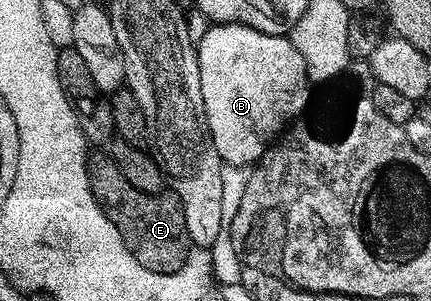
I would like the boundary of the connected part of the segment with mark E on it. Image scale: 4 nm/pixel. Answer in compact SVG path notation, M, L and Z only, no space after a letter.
M109 160L93 163L90 171L90 186L98 197L102 209L116 224L124 243L136 256L136 260L152 272L172 273L180 268L192 247L188 236L188 224L184 224L184 208L180 196L172 192L149 194L134 188Z

